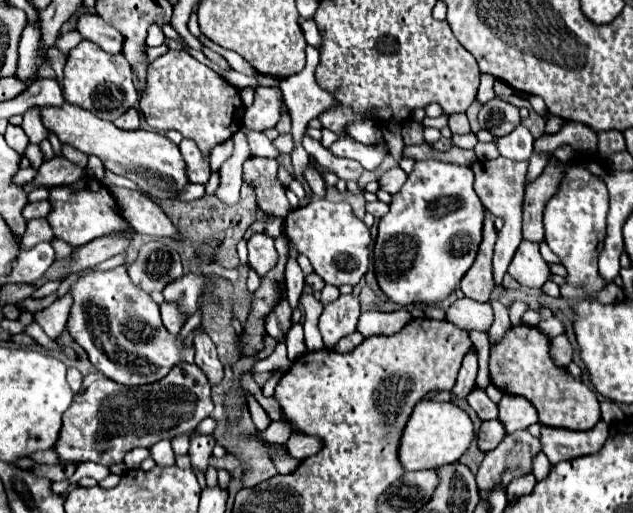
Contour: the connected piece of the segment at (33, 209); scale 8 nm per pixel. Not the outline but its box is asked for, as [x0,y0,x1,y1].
[23,200,51,222]

